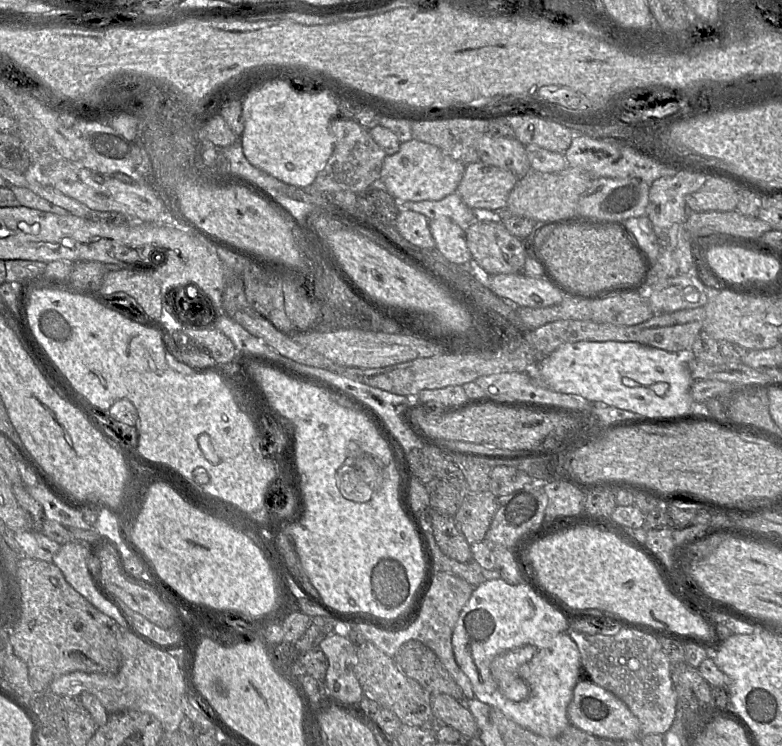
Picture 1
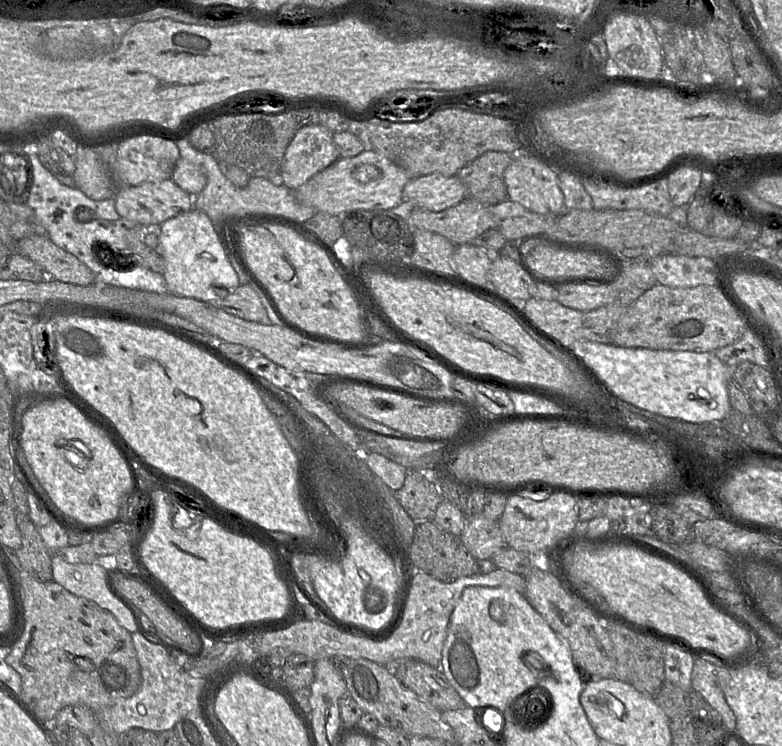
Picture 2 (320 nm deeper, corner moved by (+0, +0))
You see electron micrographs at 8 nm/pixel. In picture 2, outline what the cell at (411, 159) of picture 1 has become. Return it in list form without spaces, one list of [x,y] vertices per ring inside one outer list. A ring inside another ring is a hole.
[[[371,149],[355,157],[340,157],[297,188],[295,195],[301,203],[331,215],[357,210],[391,210],[403,202],[403,189],[410,180],[404,168]]]

